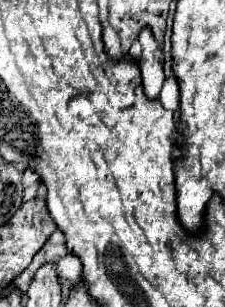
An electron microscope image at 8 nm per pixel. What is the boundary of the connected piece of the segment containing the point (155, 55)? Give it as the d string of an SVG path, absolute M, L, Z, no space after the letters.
M143 30L143 34L139 34L139 42L143 46L143 58L141 58L139 68L143 74L145 96L151 100L157 100L161 86L163 86L163 80L165 80L163 50L155 42L155 38L151 38L151 30Z

